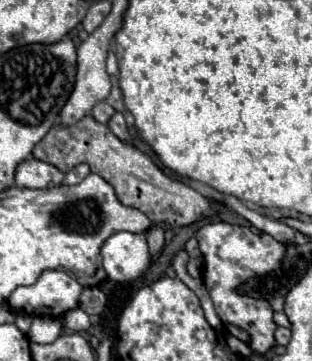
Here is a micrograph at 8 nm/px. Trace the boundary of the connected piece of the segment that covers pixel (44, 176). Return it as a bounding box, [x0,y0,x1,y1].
[16,159,64,189]

